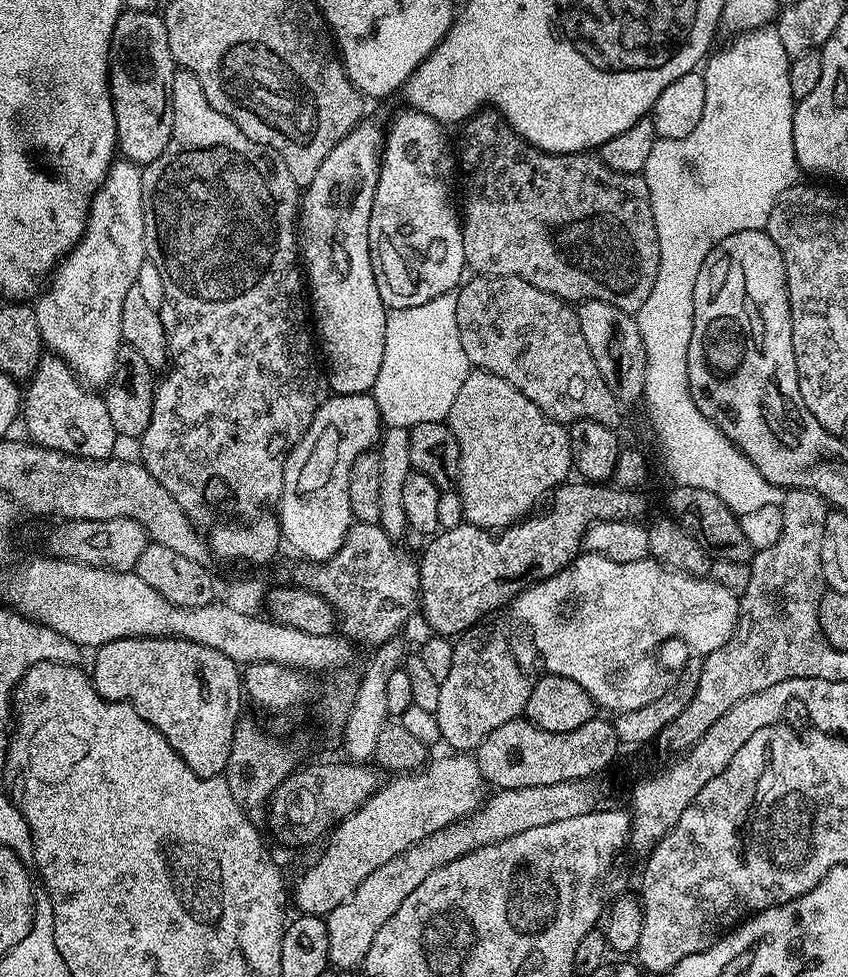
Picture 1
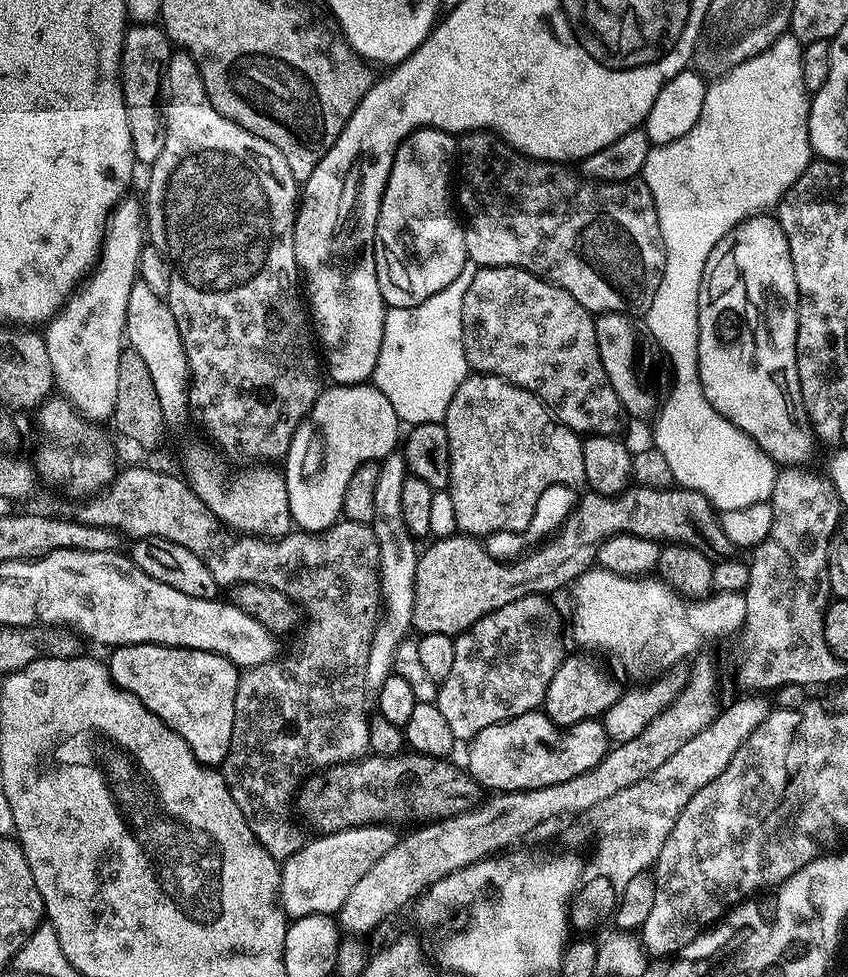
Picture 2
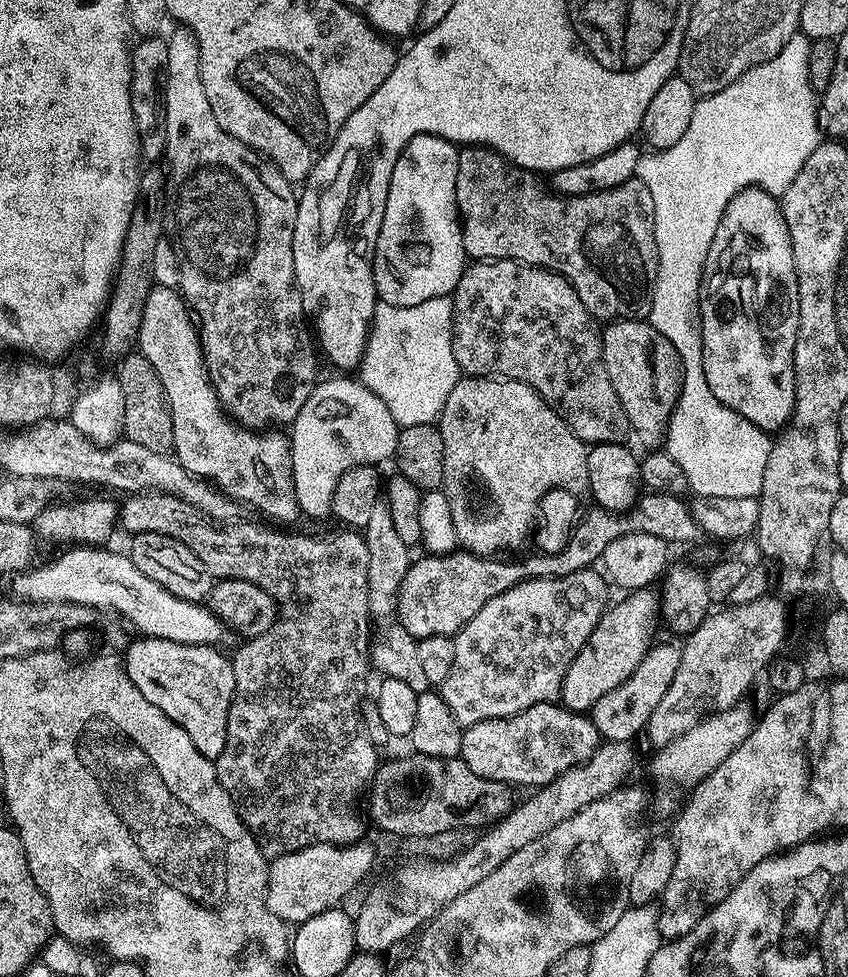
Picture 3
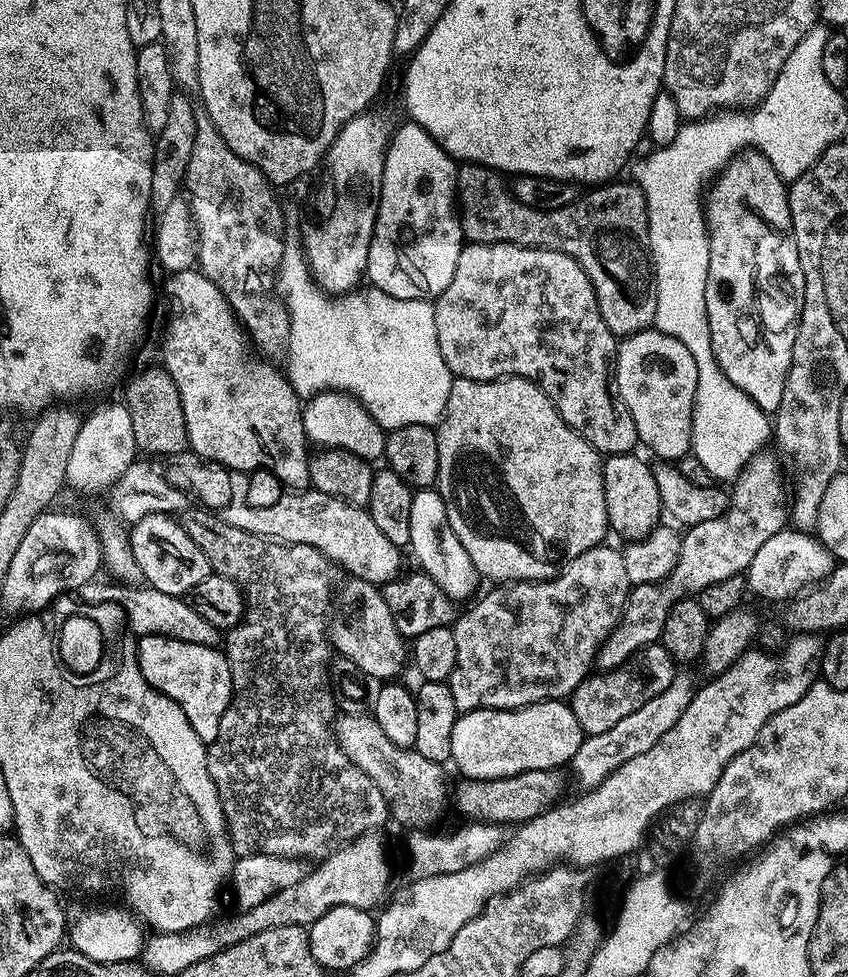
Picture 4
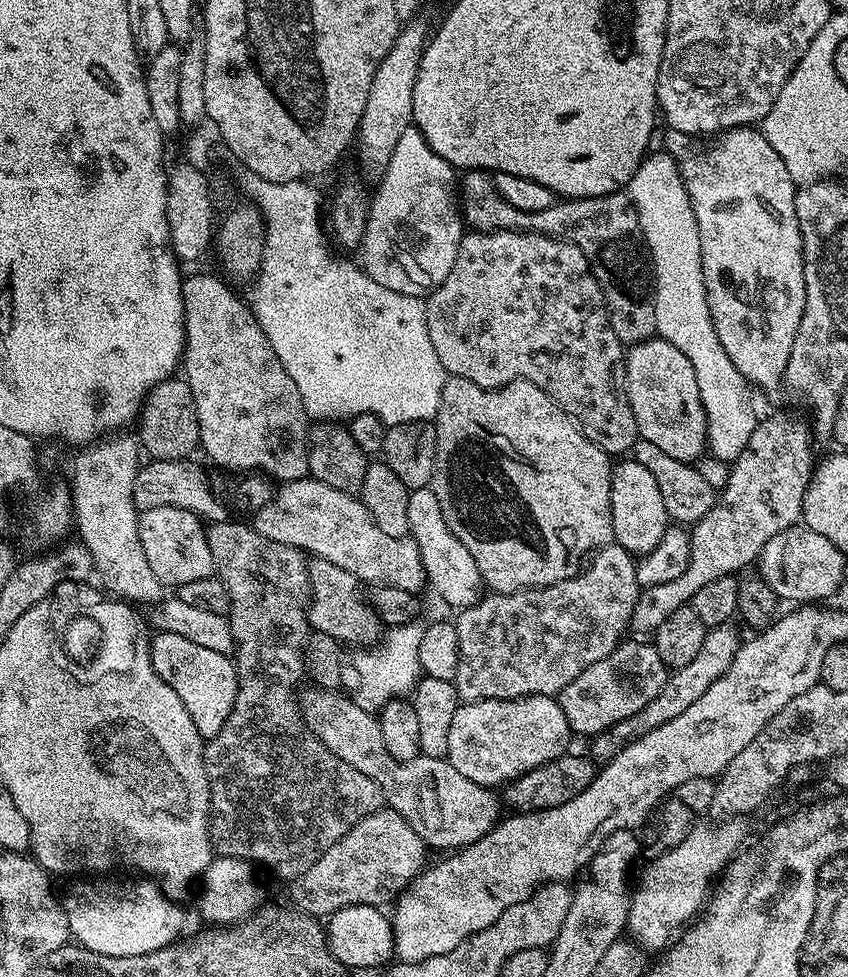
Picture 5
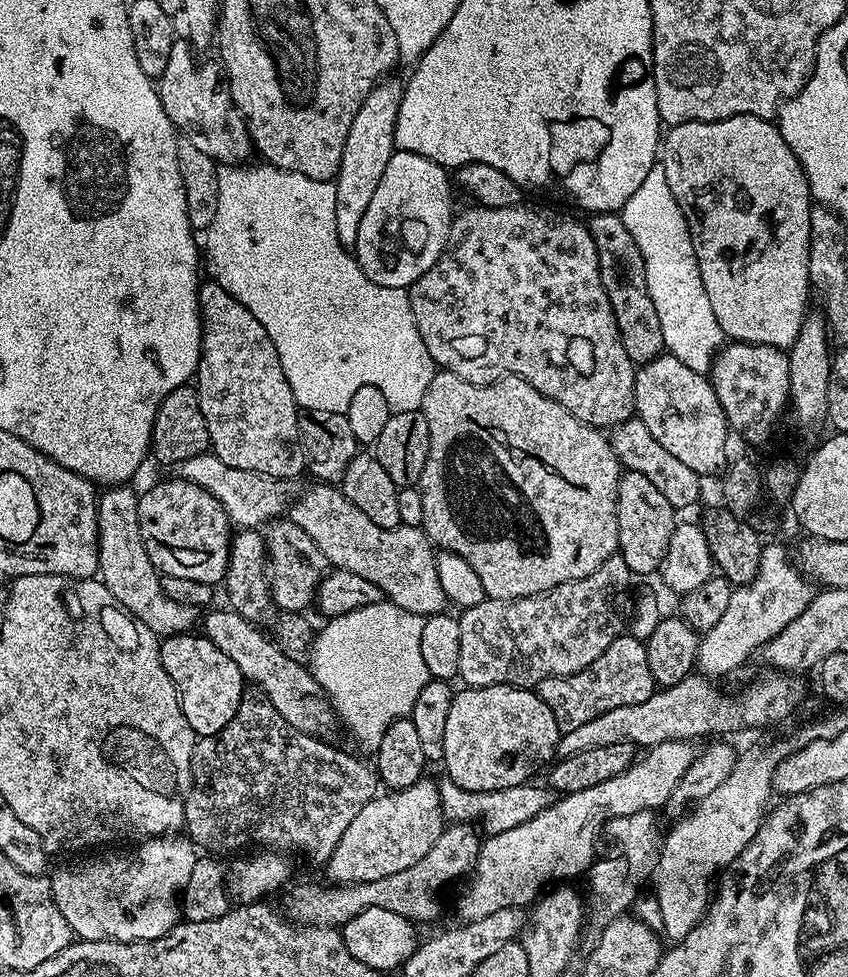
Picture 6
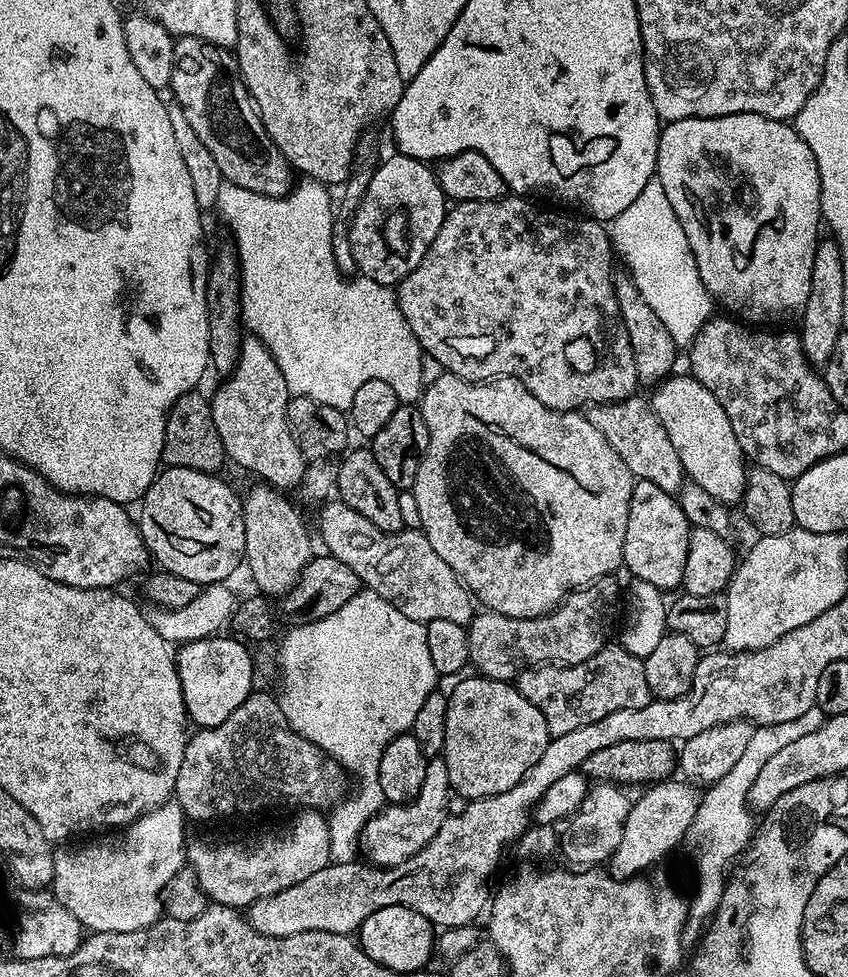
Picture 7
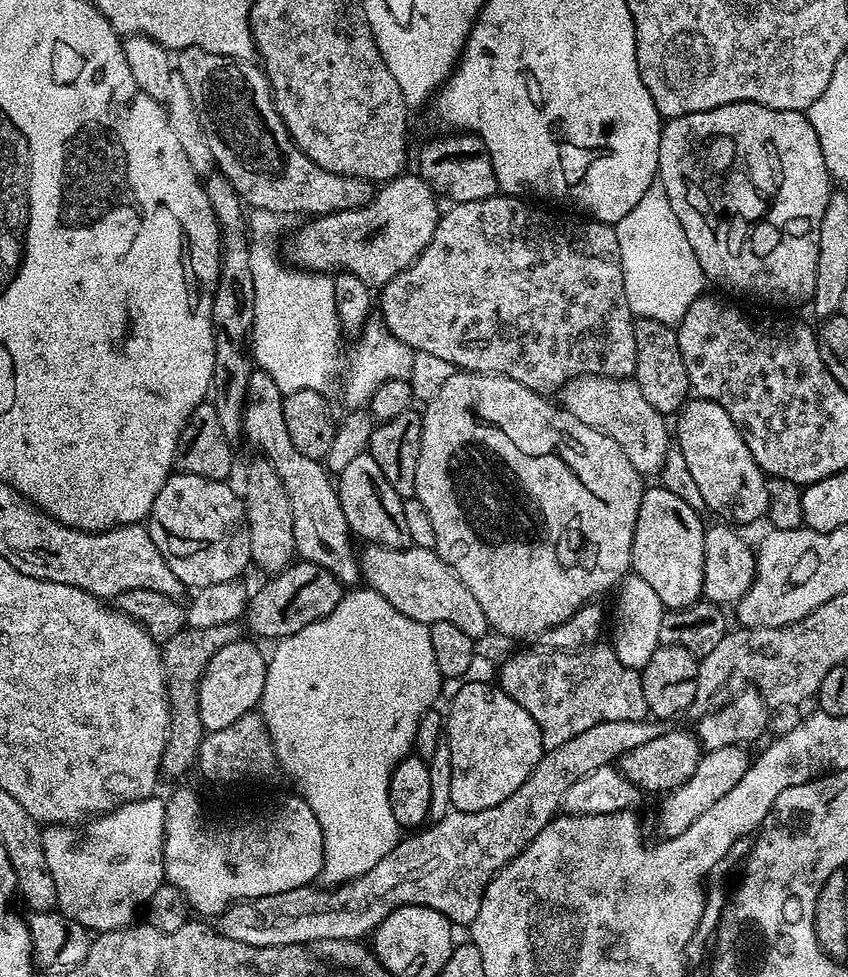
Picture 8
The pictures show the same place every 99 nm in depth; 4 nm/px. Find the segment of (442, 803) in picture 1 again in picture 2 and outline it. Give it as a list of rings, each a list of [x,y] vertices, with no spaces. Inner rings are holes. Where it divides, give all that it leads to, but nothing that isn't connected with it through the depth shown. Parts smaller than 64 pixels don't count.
[[[365,824],[362,828],[347,828],[341,832],[330,832],[317,835],[317,840],[309,839],[294,855],[283,861],[280,869],[280,891],[278,893],[278,903],[289,917],[298,916],[332,916],[339,913],[340,908],[350,898],[350,890],[396,844],[397,833],[392,833],[393,829],[388,826],[377,826],[374,824]]]

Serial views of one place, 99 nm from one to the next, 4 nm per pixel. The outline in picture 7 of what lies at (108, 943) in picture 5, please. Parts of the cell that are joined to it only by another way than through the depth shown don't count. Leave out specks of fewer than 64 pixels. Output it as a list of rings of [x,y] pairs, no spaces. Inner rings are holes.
[[[169,802],[160,805],[159,808],[153,808],[151,812],[145,812],[142,816],[137,816],[132,823],[127,825],[123,830],[117,831],[115,834],[104,834],[93,844],[80,844],[77,848],[68,848],[72,846],[60,846],[54,852],[54,878],[50,885],[50,891],[56,897],[56,901],[60,903],[66,910],[70,910],[70,914],[74,914],[74,918],[78,918],[78,922],[92,932],[129,932],[130,930],[138,930],[139,928],[148,928],[151,924],[161,919],[162,912],[156,909],[156,903],[161,903],[162,897],[165,895],[168,883],[175,878],[180,872],[180,867],[186,864],[186,839],[184,840],[184,824],[186,825],[186,817],[184,811],[180,809],[179,804]]]

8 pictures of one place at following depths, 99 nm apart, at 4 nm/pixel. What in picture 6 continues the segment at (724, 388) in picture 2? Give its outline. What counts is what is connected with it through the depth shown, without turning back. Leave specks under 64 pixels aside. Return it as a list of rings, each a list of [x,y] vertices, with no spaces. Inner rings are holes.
[[[731,116],[725,120],[695,120],[685,124],[673,124],[662,136],[662,167],[666,174],[666,182],[670,186],[670,194],[674,194],[678,206],[684,212],[684,220],[688,223],[688,232],[696,248],[696,261],[700,267],[702,282],[706,286],[706,298],[710,298],[710,307],[714,309],[714,318],[718,318],[721,332],[732,342],[771,344],[772,347],[781,350],[791,348],[798,338],[798,330],[809,311],[808,251],[810,250],[810,214],[814,201],[808,190],[806,174],[798,158],[794,158],[790,146],[786,146],[779,127],[771,119],[763,116]]]

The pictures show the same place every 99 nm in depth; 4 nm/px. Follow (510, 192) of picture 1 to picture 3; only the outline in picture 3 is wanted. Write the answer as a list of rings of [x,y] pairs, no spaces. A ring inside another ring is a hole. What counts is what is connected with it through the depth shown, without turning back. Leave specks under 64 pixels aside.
[[[464,146],[458,151],[458,182],[456,183],[456,204],[460,208],[460,218],[464,229],[464,254],[473,261],[482,260],[516,260],[520,264],[535,264],[541,268],[548,268],[565,276],[574,286],[582,306],[590,310],[590,314],[598,322],[611,322],[613,320],[647,320],[650,306],[654,302],[654,286],[656,285],[656,271],[658,266],[658,250],[656,249],[656,235],[654,234],[654,198],[650,198],[650,190],[640,179],[634,178],[630,182],[622,182],[622,186],[614,186],[614,190],[602,190],[594,194],[581,196],[557,196],[545,188],[538,181],[537,173],[519,168],[511,164],[499,152],[493,152],[483,146]]]

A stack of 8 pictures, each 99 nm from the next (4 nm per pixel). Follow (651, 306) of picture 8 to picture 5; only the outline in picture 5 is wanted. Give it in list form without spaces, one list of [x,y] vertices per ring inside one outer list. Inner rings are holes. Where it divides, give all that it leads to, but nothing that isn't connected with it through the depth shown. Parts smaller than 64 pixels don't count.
[[[667,151],[654,152],[638,166],[626,191],[632,197],[632,205],[640,219],[640,234],[654,269],[656,336],[678,346],[678,350],[690,358],[706,414],[707,451],[717,460],[731,462],[746,450],[746,442],[750,442],[750,434],[754,434],[756,429],[758,415],[748,397],[750,385],[734,362],[730,362],[730,354],[722,350],[722,342],[718,342],[718,334],[710,318],[698,222],[684,189],[684,179],[680,177],[680,165],[676,157],[669,156]]]

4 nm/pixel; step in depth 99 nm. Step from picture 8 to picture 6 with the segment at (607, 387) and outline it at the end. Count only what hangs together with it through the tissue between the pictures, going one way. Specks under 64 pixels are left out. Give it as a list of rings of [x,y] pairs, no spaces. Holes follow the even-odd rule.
[[[639,418],[622,422],[611,429],[610,439],[621,465],[629,472],[642,474],[642,478],[650,478],[650,482],[654,482],[654,487],[666,497],[666,502],[670,502],[673,510],[688,508],[699,498],[702,477],[690,470],[690,466],[684,465],[679,458],[674,458],[670,450],[662,447],[662,442],[658,442],[658,438],[654,438],[654,434],[650,434],[646,428],[646,422]]]

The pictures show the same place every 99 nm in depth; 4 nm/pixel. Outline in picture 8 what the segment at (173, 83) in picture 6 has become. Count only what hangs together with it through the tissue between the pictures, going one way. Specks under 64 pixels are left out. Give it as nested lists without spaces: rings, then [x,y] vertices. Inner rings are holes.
[[[201,48],[179,49],[179,51],[177,51],[174,56],[174,68],[175,68],[175,71],[179,72],[181,78],[183,78],[183,80],[186,82],[186,86],[190,86],[190,98],[194,98],[194,110],[198,110],[198,122],[202,122],[202,134],[206,134],[206,142],[210,142],[210,154],[212,155],[215,167],[220,171],[220,173],[222,173],[222,175],[224,175],[224,177],[226,177],[229,180],[229,182],[232,183],[232,185],[234,186],[234,190],[238,193],[241,201],[243,201],[245,205],[251,206],[251,204],[253,204],[253,206],[256,208],[265,208],[265,210],[268,211],[265,213],[268,213],[268,214],[276,214],[272,212],[308,212],[304,214],[316,214],[319,212],[321,213],[339,212],[340,209],[342,208],[359,208],[367,204],[368,201],[372,199],[374,195],[374,188],[373,188],[373,185],[369,183],[369,181],[362,180],[360,179],[359,176],[344,176],[343,173],[341,172],[331,172],[330,170],[326,170],[322,166],[318,166],[312,161],[312,159],[310,159],[306,155],[306,153],[304,153],[302,149],[299,148],[297,144],[295,144],[294,141],[292,141],[292,135],[288,133],[288,131],[286,130],[286,126],[282,122],[282,118],[278,115],[278,113],[276,113],[276,105],[272,103],[272,93],[268,87],[267,79],[259,78],[260,80],[248,81],[247,74],[244,73],[242,69],[240,69],[243,67],[241,67],[241,65],[237,63],[237,61],[233,60],[231,56],[223,56],[222,54],[214,54],[213,52],[207,52],[206,50],[202,50]]]

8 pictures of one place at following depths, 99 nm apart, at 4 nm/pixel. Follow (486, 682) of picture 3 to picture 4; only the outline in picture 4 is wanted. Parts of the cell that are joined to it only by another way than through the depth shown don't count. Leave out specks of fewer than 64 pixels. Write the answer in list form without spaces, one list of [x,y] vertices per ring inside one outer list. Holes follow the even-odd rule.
[[[601,542],[595,548],[586,550],[581,556],[574,556],[563,565],[562,571],[551,580],[517,580],[504,582],[493,592],[488,592],[468,613],[457,615],[451,625],[454,643],[458,650],[458,662],[454,662],[454,670],[447,678],[450,693],[454,696],[454,706],[459,713],[478,710],[479,708],[525,708],[543,700],[564,700],[571,697],[572,692],[590,674],[596,660],[596,651],[604,644],[604,639],[612,633],[614,626],[620,621],[622,610],[628,601],[630,585],[626,578],[626,566],[623,551],[619,547],[607,548],[607,543]]]

